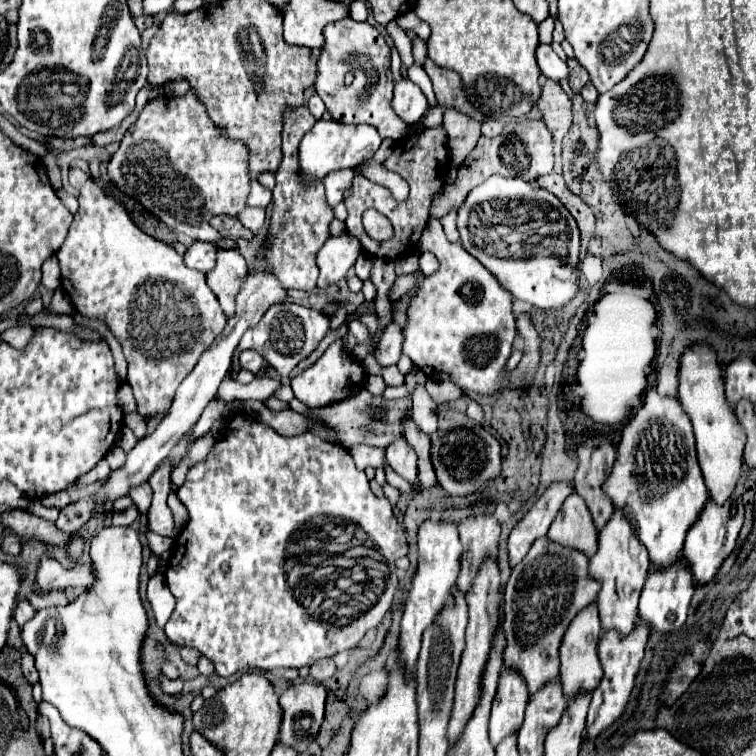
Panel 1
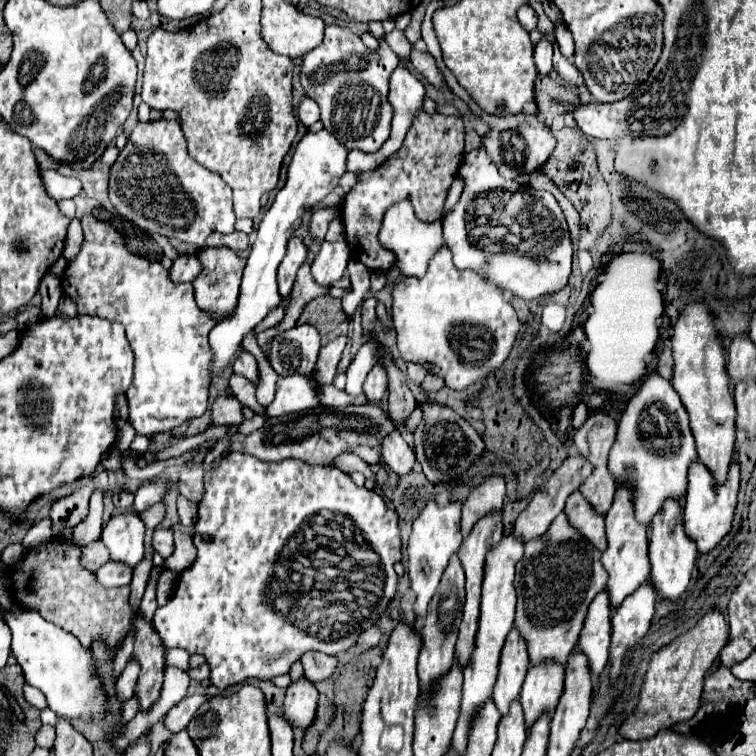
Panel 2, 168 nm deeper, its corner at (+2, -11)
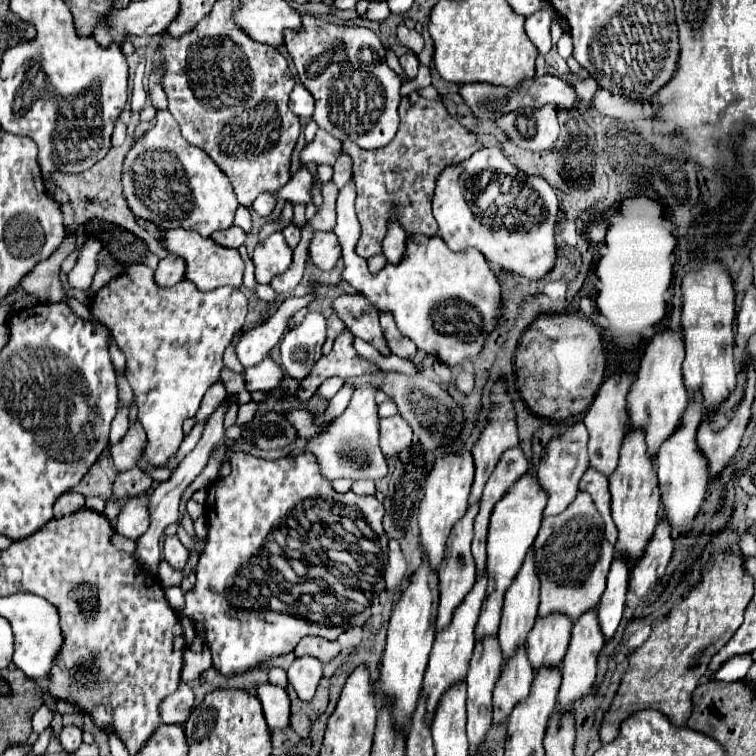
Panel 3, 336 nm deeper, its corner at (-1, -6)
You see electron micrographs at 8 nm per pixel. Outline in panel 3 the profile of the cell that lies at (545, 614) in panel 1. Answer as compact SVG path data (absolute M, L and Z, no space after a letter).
M579 492L563 514L543 518L541 530L533 544L535 572L541 582L539 616L545 618L549 614L563 614L575 622L583 614L595 610L605 590L613 558L613 546L603 534L603 518L599 518L599 512L587 492Z

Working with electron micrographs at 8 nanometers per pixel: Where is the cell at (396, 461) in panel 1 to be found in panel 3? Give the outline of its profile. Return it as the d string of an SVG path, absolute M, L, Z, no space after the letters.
M401 416L383 418L379 426L381 426L381 450L385 456L397 456L399 452L411 446L413 432Z

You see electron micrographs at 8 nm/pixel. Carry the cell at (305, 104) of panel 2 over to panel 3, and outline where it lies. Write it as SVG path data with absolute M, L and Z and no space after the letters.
M297 84L297 86L293 88L291 100L289 100L289 108L291 108L291 112L295 112L297 116L307 116L307 118L313 116L315 102L313 102L313 96L305 90L303 84Z

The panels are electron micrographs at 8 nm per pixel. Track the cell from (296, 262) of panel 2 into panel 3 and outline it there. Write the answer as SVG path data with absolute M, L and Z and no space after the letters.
M275 232L263 244L257 244L253 252L255 278L259 284L269 284L275 276L289 270L293 262L293 250L287 246L281 232Z

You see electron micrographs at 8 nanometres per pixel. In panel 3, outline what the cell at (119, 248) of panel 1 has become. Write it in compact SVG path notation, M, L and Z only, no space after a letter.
M103 246L97 254L97 268L119 266L119 272L97 290L93 296L89 310L91 316L105 326L115 336L119 350L127 358L127 382L133 388L135 404L137 404L137 420L147 434L147 448L137 466L145 470L147 464L165 466L167 460L177 452L183 440L183 422L185 418L195 416L205 392L211 384L217 382L219 370L223 366L223 350L229 346L233 334L241 330L247 316L247 296L233 286L215 288L211 292L201 292L191 280L181 280L175 286L159 286L153 278L153 270L145 264L121 264L117 258Z

